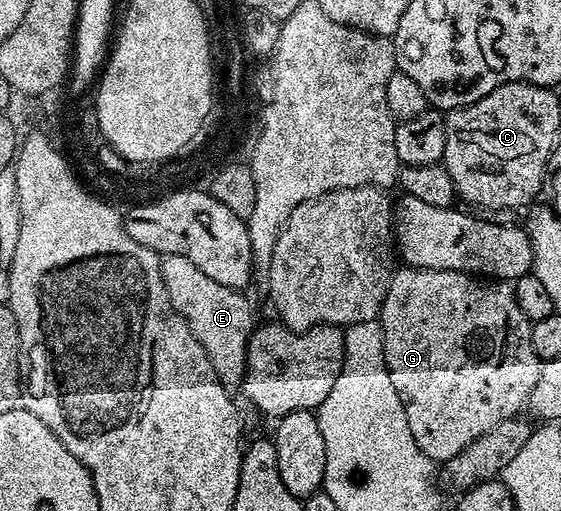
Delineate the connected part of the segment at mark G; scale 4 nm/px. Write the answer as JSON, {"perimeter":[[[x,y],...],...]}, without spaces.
{"perimeter":[[[405,265],[403,269],[397,269],[393,273],[392,283],[386,292],[386,300],[380,309],[378,321],[384,337],[384,359],[388,365],[390,380],[394,380],[394,388],[404,401],[406,420],[410,420],[410,432],[414,436],[414,444],[418,444],[418,448],[422,448],[422,452],[427,458],[431,458],[433,463],[443,464],[458,456],[458,452],[462,452],[462,448],[478,440],[478,436],[490,432],[490,428],[494,428],[502,420],[517,417],[527,407],[530,392],[534,392],[534,384],[538,384],[538,372],[542,360],[534,352],[532,323],[522,312],[522,308],[518,308],[516,291],[511,285],[500,280],[481,280],[460,270],[417,270],[416,267],[409,265]]]}

